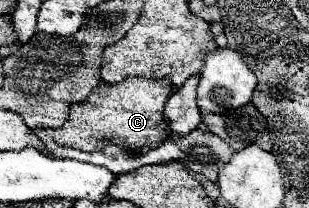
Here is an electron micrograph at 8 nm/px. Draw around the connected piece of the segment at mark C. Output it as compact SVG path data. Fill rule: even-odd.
M127 77L121 83L99 83L91 95L71 107L65 125L55 129L53 139L57 145L75 147L79 151L99 151L114 143L138 155L149 153L167 139L167 121L163 119L163 107L171 95L169 79L145 79Z

